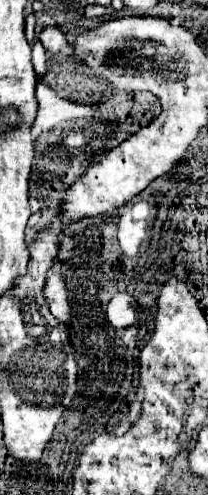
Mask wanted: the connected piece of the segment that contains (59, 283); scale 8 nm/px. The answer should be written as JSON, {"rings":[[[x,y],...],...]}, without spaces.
{"rings":[[[59,271],[49,273],[49,279],[45,283],[45,297],[47,297],[49,309],[55,315],[55,319],[59,323],[69,325],[71,319],[73,319],[73,311],[71,311],[71,301],[69,301],[69,291],[67,291],[65,277]]]}

